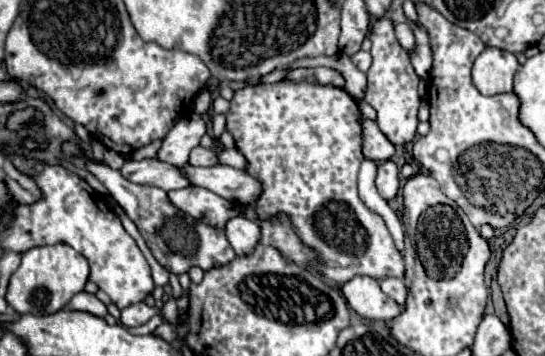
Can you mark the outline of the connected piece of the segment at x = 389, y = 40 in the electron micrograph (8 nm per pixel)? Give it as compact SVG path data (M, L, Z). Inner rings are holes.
M386 18L378 20L370 30L372 40L372 66L368 70L368 90L361 102L366 102L378 112L378 126L394 144L406 144L414 138L416 126L418 126L418 106L420 106L420 94L418 94L418 76L408 60L406 50L400 46L400 42L394 36L394 24Z

